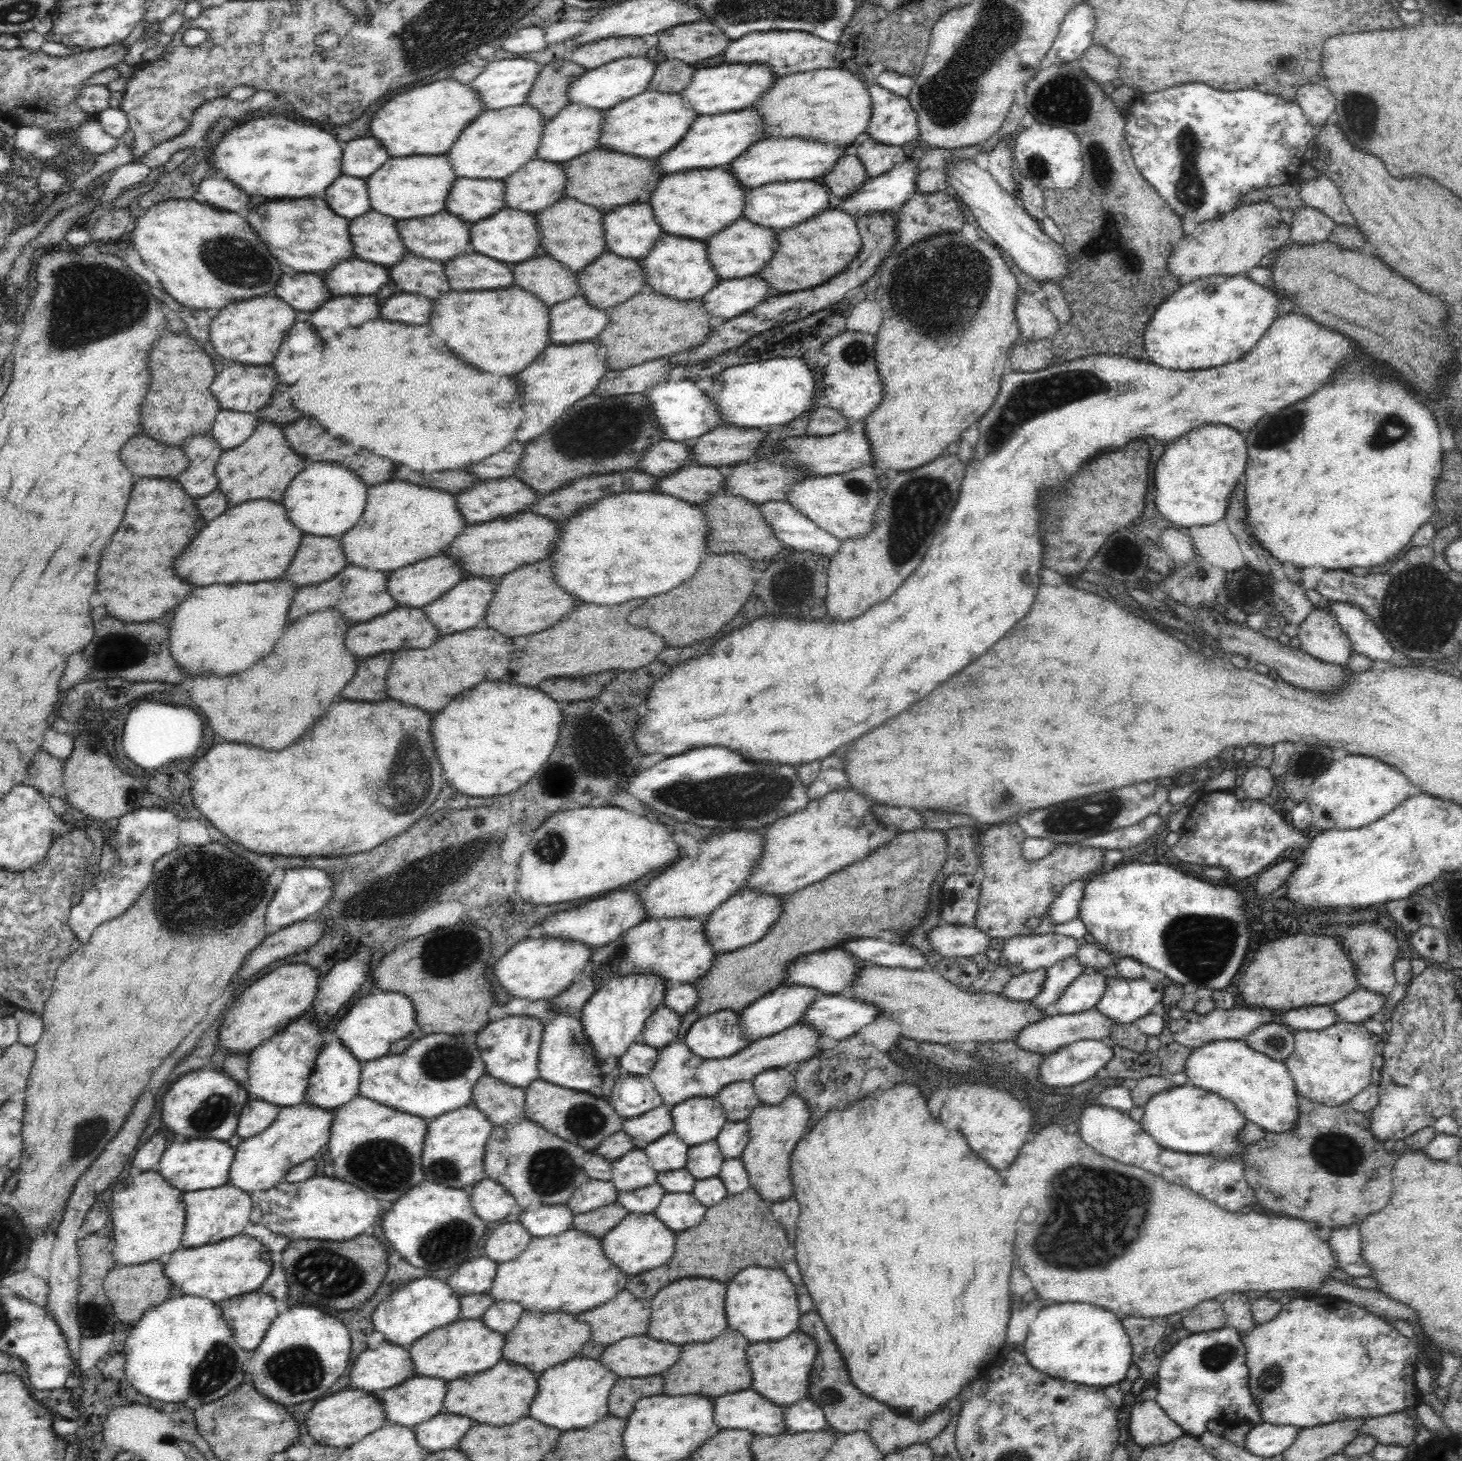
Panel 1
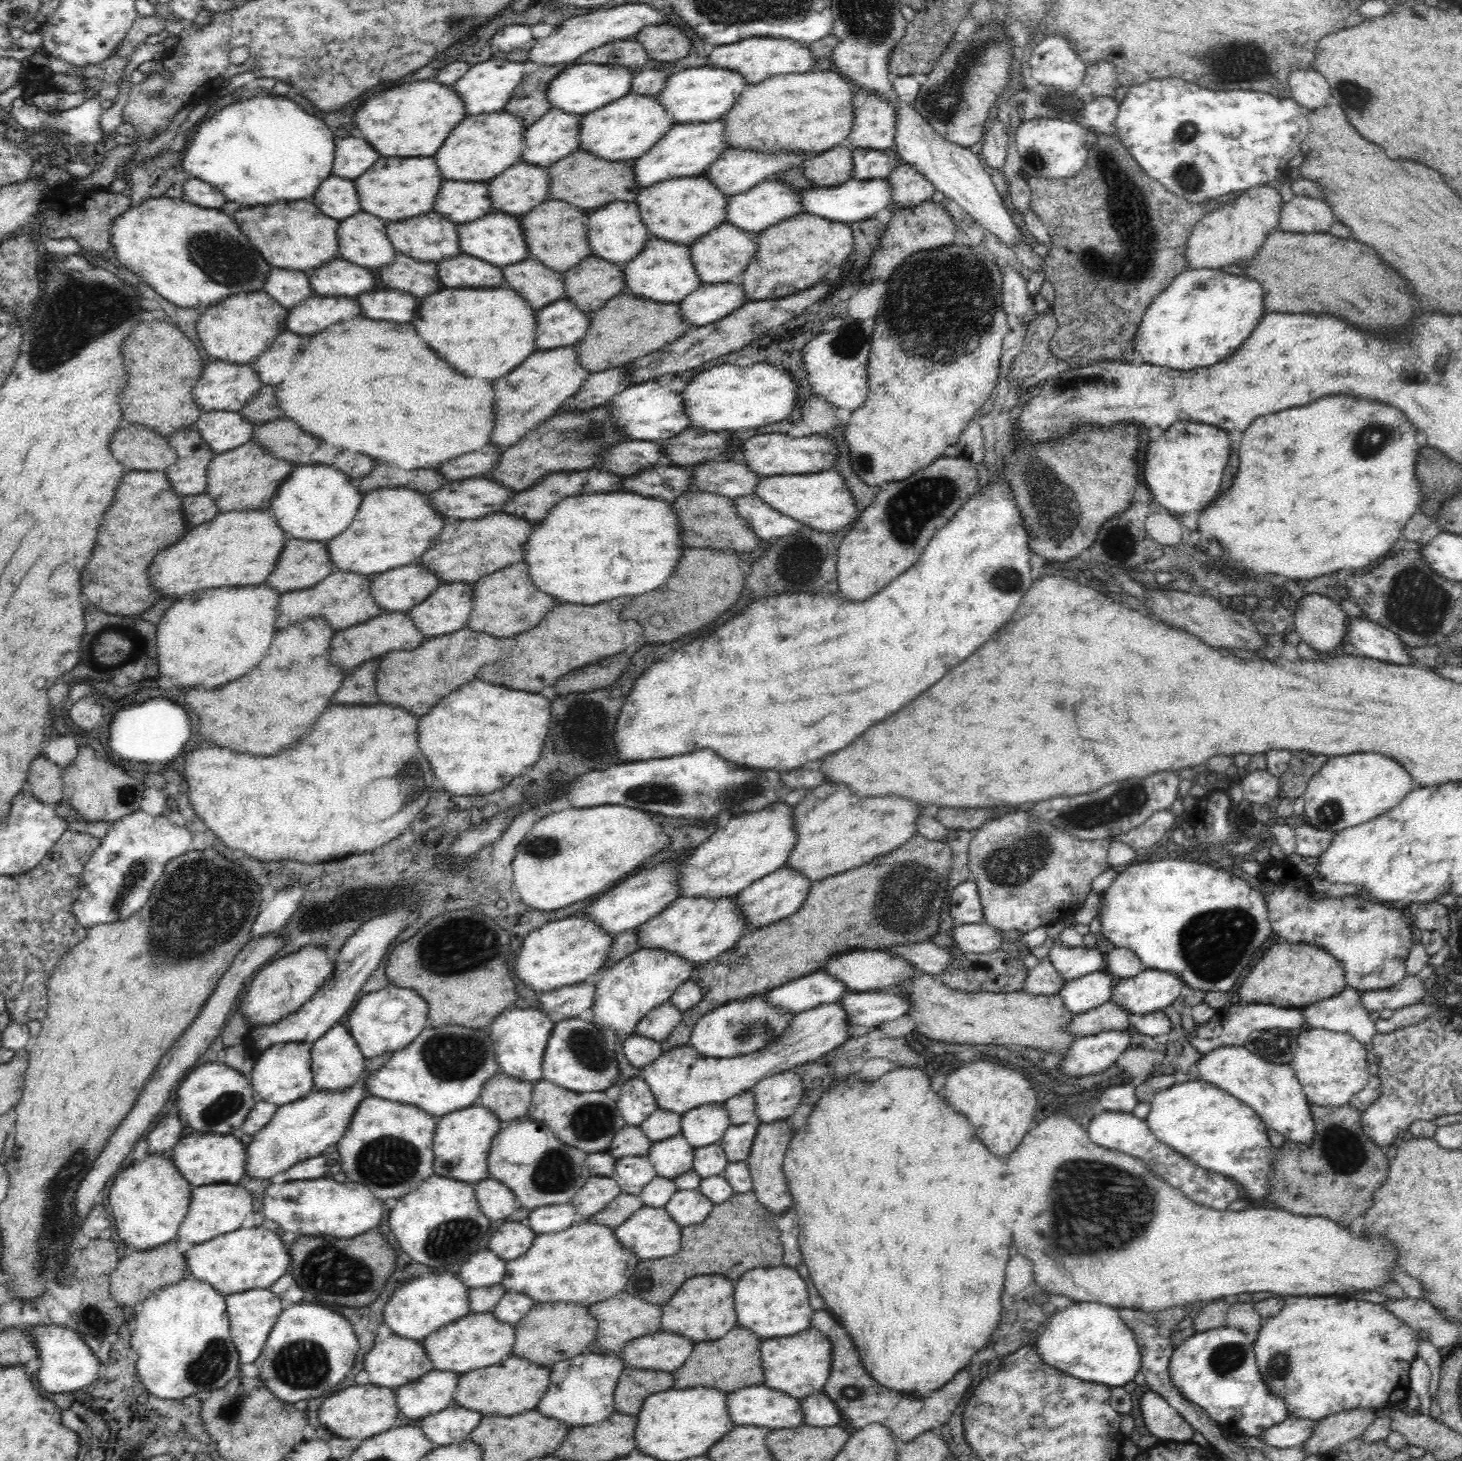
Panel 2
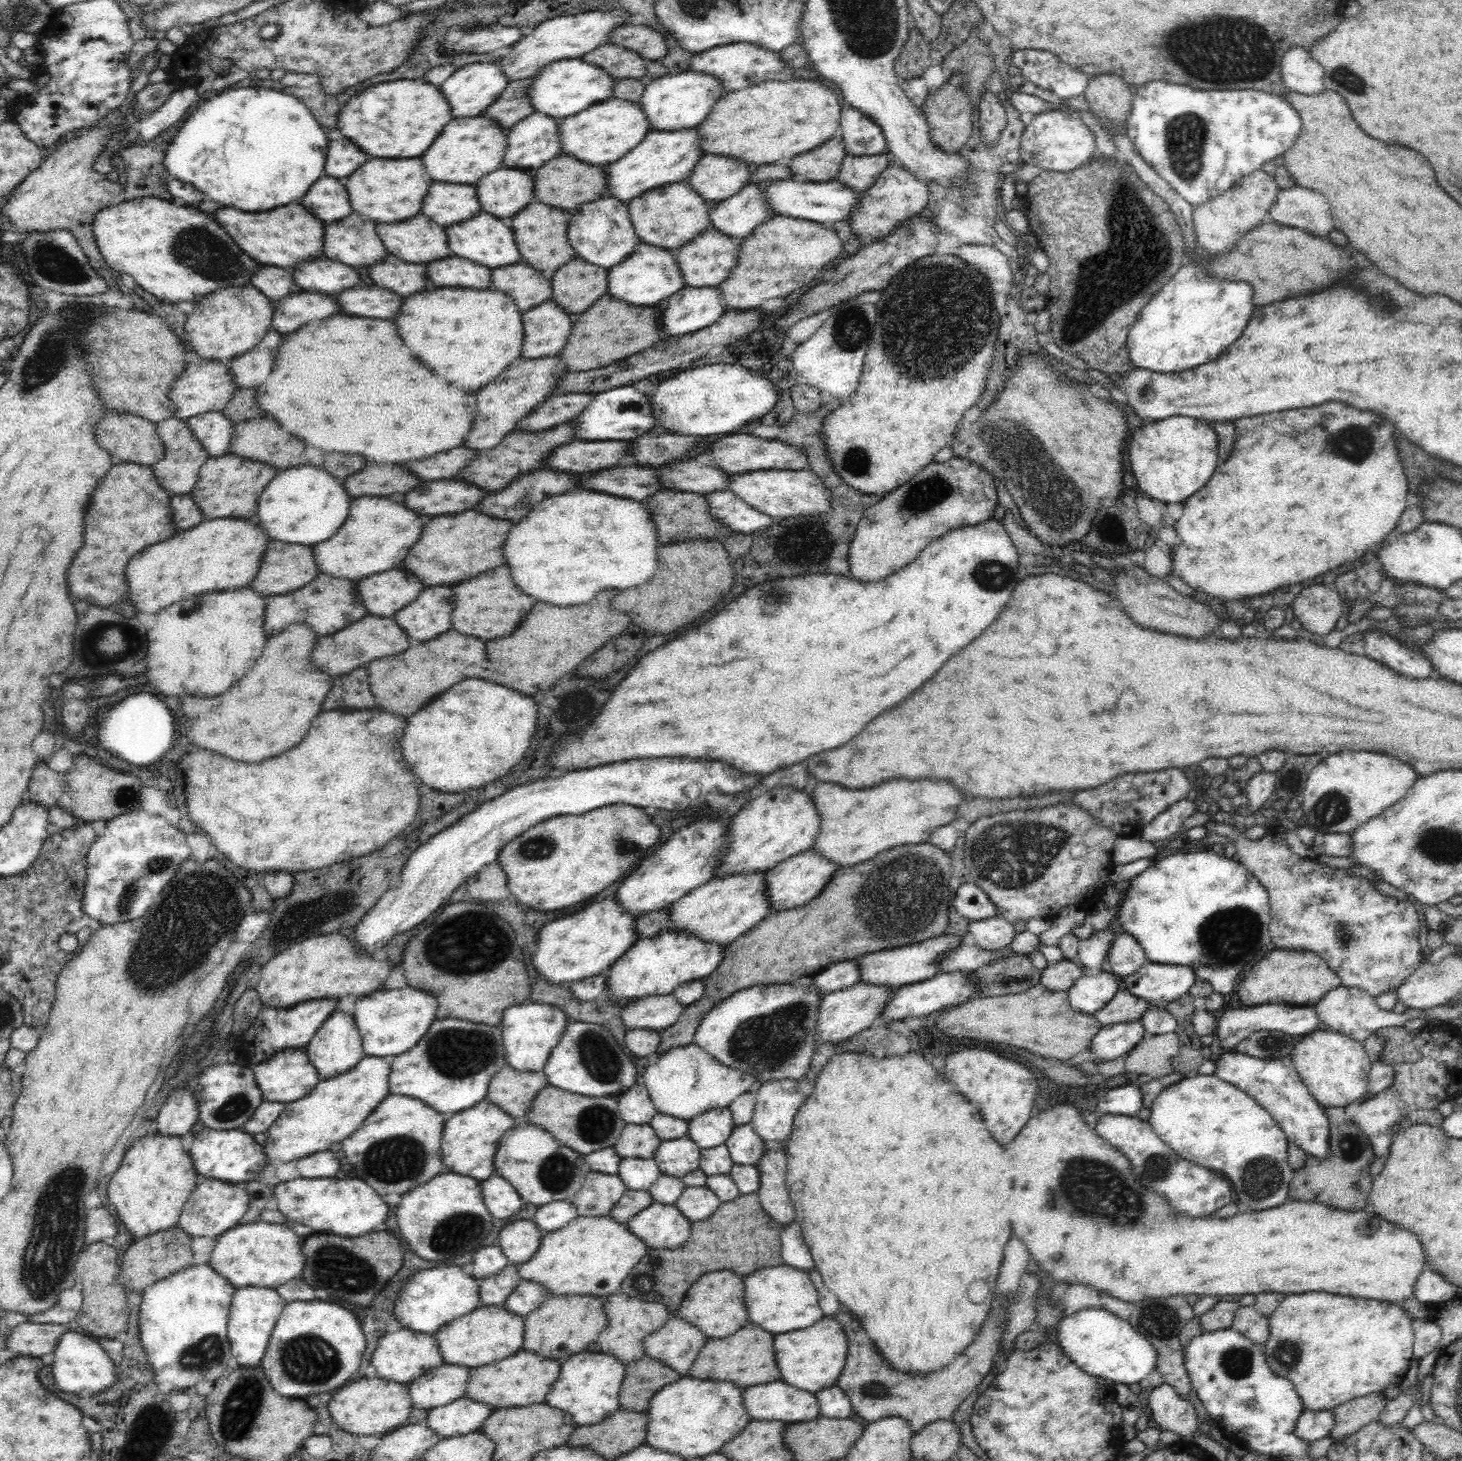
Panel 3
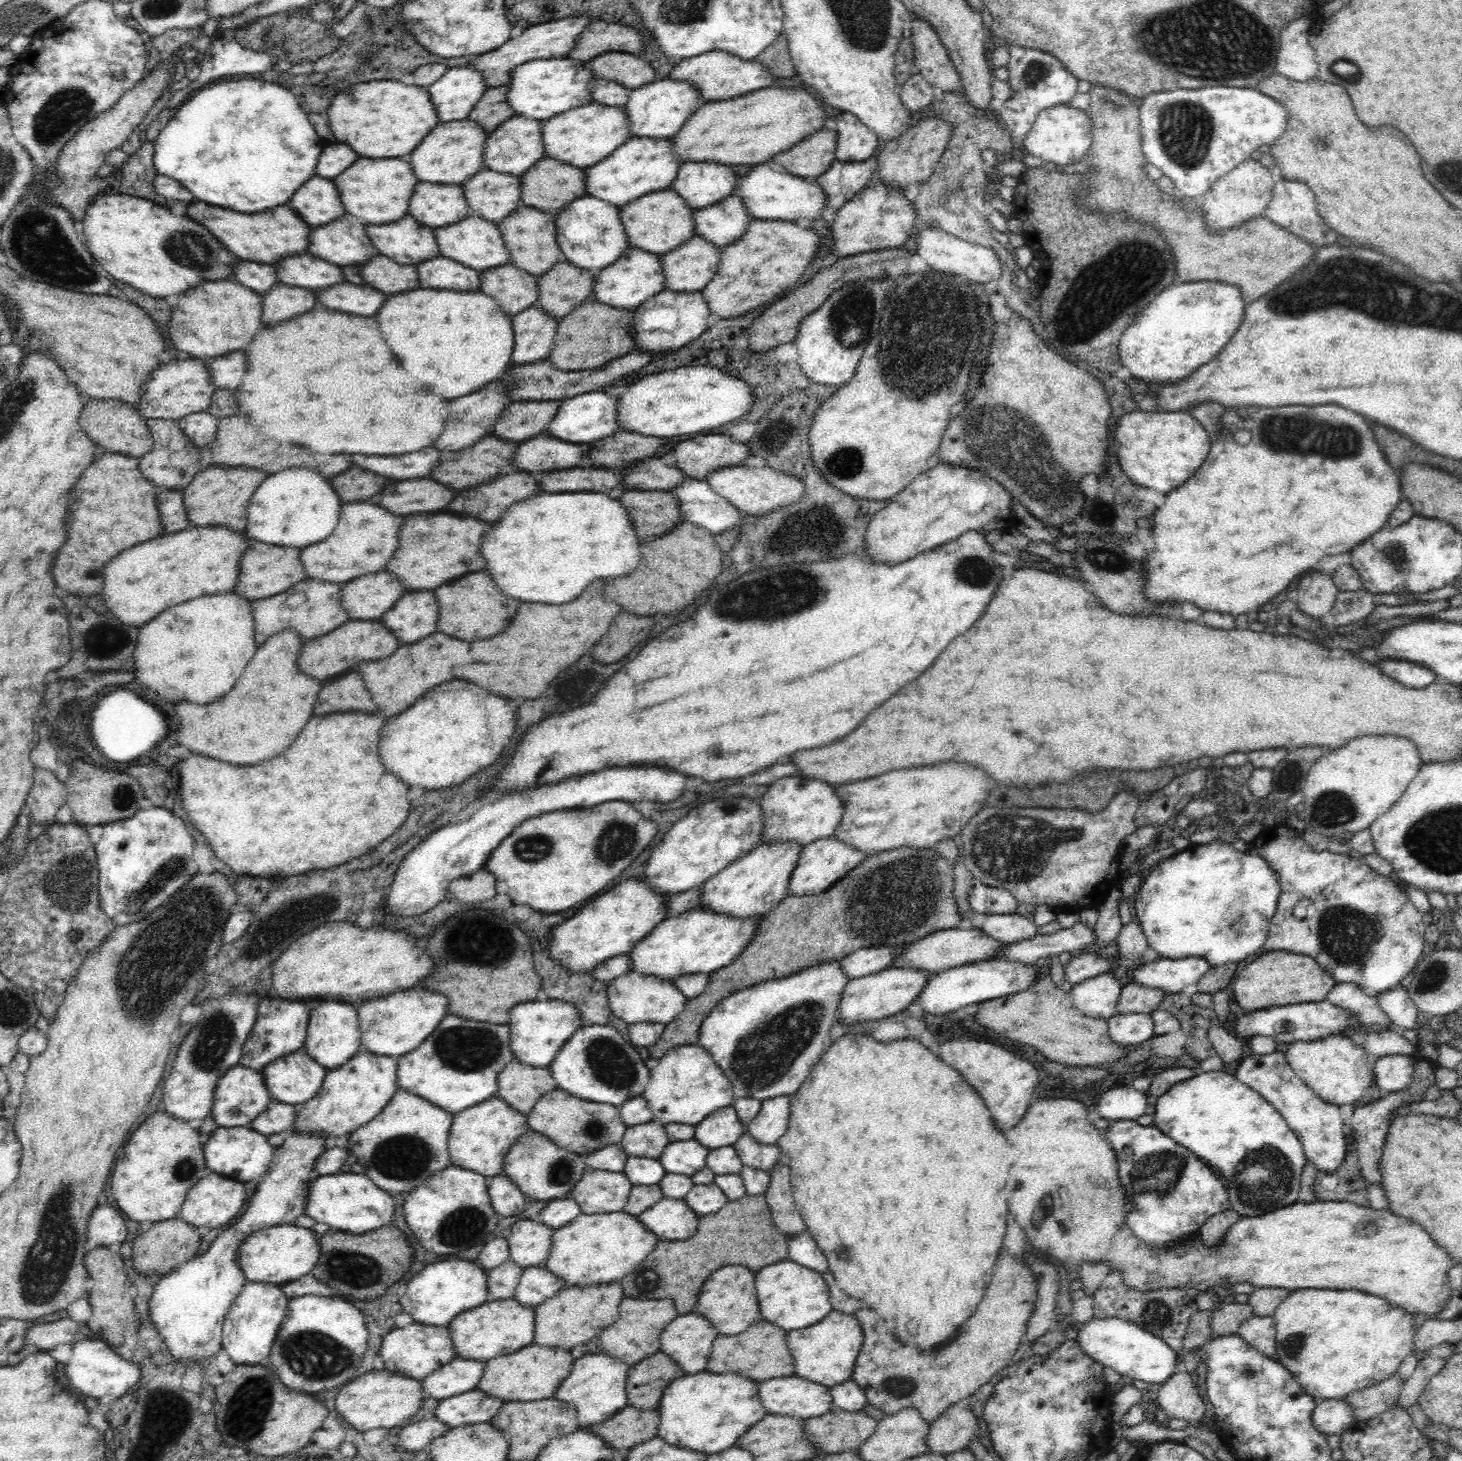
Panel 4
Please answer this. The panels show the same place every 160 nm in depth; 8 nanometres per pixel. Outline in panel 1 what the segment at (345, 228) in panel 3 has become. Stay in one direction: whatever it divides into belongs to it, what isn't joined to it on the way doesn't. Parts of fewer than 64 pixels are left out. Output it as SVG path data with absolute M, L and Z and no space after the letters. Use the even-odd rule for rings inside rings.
M374 210L352 220L352 244L358 258L382 266L394 266L404 258L404 244L398 236L395 218Z

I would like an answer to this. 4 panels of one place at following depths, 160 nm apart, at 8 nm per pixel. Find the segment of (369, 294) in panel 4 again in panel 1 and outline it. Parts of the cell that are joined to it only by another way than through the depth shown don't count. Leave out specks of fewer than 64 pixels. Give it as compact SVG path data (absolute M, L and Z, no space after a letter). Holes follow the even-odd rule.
M416 294L392 296L380 308L380 316L384 320L406 322L406 324L416 324L416 326L428 324L430 312L432 312L432 300L416 296Z

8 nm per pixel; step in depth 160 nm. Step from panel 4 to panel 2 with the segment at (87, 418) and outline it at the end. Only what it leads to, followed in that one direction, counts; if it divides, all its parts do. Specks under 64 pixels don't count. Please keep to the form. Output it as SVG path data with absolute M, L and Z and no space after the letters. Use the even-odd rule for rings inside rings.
M133 423L115 432L110 441L111 451L125 472L165 472L177 461L176 450L164 437L148 427Z

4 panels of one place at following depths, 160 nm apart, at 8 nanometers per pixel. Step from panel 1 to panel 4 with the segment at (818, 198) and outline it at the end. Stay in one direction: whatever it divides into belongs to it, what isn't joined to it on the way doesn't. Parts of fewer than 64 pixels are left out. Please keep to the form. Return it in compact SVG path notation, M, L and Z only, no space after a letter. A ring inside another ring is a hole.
M736 192L712 206L695 210L694 215L695 234L721 248L742 238L753 220Z

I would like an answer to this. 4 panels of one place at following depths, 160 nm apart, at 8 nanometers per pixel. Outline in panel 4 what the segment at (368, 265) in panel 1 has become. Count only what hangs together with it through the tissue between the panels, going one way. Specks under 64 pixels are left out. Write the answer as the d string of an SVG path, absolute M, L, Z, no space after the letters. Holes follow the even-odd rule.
M298 254L294 258L282 260L280 264L276 264L276 272L280 282L308 290L330 288L344 282L344 274L338 266L312 258L310 254Z

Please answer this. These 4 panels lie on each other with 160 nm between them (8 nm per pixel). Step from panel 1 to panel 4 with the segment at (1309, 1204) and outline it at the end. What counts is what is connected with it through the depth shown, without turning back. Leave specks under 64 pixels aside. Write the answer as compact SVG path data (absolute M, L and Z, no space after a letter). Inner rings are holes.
M1344 1128L1344 1136L1350 1135L1352 1142L1345 1142L1346 1154L1340 1166L1332 1173L1319 1171L1312 1184L1312 1193L1318 1201L1353 1202L1368 1207L1366 1188L1369 1183L1361 1173L1359 1154L1357 1153L1356 1133Z

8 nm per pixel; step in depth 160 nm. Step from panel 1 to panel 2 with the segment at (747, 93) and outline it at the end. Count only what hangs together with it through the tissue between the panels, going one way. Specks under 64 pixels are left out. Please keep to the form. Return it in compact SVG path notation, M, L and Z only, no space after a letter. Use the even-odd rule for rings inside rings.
M705 65L700 68L674 70L657 98L667 113L675 118L675 122L680 124L711 122L722 119L732 107L736 106L736 100L749 86L750 84L739 72Z

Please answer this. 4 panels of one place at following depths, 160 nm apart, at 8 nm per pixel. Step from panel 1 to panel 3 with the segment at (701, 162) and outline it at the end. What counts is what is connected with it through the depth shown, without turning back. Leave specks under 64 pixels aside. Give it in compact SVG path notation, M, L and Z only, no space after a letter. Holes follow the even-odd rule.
M697 127L668 131L652 130L635 149L630 150L625 157L613 162L608 168L607 190L612 197L627 203L632 198L658 186L686 182L704 154L706 152L703 152Z

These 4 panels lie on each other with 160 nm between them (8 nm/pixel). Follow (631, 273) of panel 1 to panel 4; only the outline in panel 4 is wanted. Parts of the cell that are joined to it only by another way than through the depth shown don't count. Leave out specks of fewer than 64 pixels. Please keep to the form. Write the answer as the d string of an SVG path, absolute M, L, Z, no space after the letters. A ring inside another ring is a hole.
M560 260L539 277L539 297L533 306L558 319L566 316L592 298L595 278L595 271Z

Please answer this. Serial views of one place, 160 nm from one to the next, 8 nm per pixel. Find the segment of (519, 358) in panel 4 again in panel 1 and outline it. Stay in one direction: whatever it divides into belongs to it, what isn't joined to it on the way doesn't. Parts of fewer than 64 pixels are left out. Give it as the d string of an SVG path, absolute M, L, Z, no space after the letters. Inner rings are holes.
M578 294L550 308L549 341L554 345L595 341L608 320L604 311Z

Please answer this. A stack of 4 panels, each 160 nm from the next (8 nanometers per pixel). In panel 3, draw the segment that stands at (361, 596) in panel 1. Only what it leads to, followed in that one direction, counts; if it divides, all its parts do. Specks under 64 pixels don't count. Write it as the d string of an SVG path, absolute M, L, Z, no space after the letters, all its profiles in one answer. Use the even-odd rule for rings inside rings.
M318 574L312 582L288 594L280 594L266 598L266 620L264 620L264 634L268 639L280 630L288 628L296 622L305 622L312 626L312 630L320 636L334 634L358 620L362 620L368 612L362 606L360 598L356 596L358 582L348 578L334 578L328 574Z

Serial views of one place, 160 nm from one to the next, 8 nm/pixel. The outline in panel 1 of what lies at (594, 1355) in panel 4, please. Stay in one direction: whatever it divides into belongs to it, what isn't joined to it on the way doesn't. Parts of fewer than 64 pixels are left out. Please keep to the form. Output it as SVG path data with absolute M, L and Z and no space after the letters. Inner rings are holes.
M573 1358L540 1374L538 1390L530 1406L530 1416L534 1420L540 1420L542 1424L554 1426L558 1430L580 1430L606 1416L608 1394L617 1376L598 1359Z

